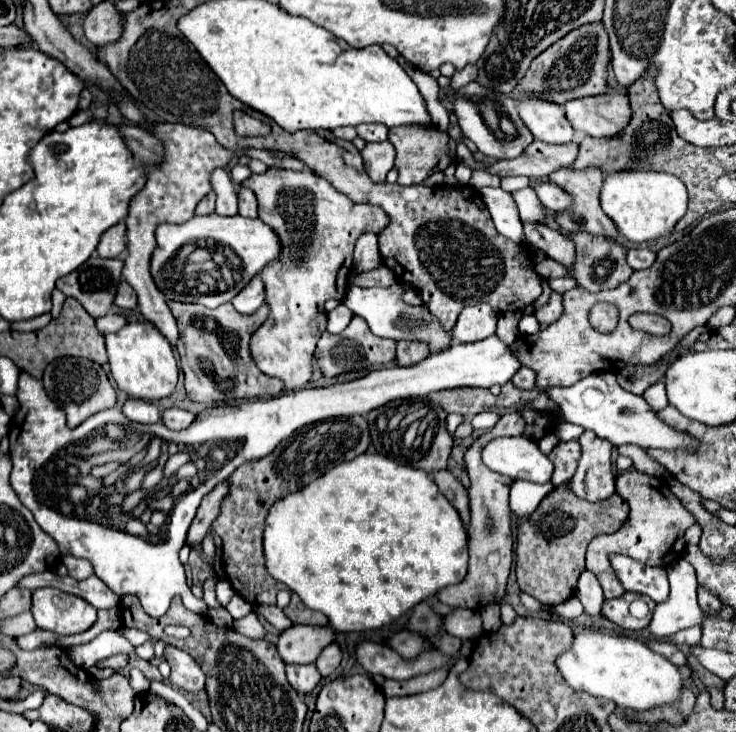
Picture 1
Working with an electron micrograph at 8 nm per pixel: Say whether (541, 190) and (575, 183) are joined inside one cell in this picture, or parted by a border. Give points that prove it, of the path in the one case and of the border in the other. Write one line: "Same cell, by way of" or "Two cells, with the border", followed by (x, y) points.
Two cells, with the border (551, 182), (554, 182), (556, 185), (562, 187), (562, 189), (569, 191), (570, 195), (574, 198), (574, 208), (571, 208), (571, 211), (555, 214)

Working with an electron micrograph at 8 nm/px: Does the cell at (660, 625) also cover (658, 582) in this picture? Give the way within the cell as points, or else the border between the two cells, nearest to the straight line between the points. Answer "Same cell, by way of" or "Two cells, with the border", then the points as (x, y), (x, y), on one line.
Two cells, with the border (657, 604), (667, 601), (669, 597), (669, 592), (671, 591), (668, 571), (666, 571), (666, 568)

